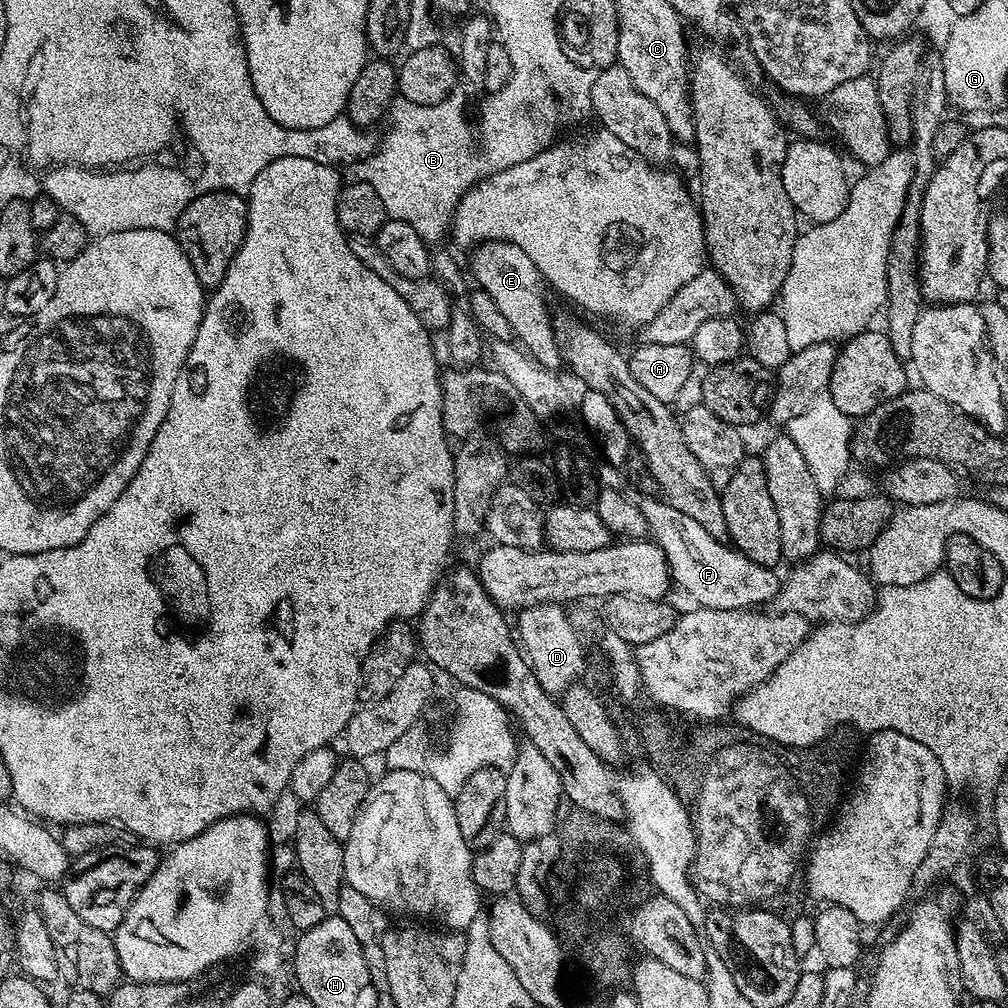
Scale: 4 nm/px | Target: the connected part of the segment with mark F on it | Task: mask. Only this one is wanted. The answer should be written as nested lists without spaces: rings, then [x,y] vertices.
[[[635,497],[635,503],[647,520],[648,531],[668,562],[668,571],[676,583],[706,609],[756,608],[775,601],[780,592],[781,577],[775,569],[763,567],[746,558],[723,540],[711,537],[694,518],[675,510],[661,497]]]

